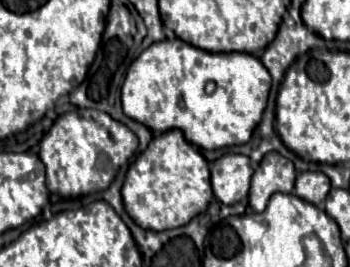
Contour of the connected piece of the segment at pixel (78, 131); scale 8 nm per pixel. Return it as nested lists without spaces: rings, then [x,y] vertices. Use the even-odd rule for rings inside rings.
[[[71,110],[55,120],[51,130],[41,140],[39,158],[47,168],[47,188],[67,198],[95,194],[107,190],[119,168],[135,154],[137,136],[107,112]]]

